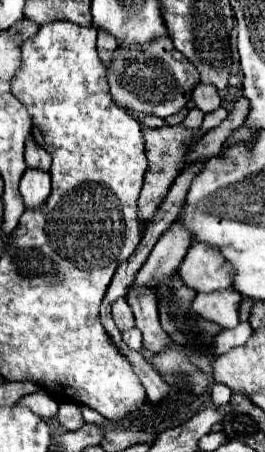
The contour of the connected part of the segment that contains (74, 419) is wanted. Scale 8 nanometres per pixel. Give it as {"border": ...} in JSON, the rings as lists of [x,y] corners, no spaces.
{"border":[[[60,404],[60,410],[58,410],[56,418],[60,420],[60,424],[66,430],[78,430],[84,424],[84,418],[80,414],[80,408],[74,406],[74,404]]]}

